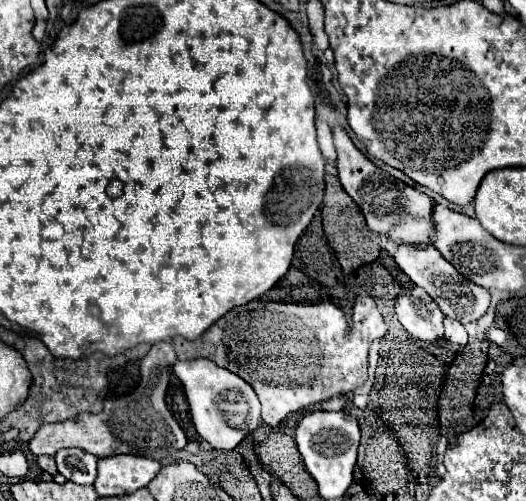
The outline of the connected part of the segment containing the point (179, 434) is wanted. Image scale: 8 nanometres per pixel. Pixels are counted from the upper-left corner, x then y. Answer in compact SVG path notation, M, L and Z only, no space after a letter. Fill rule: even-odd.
M160 341L150 347L144 355L140 371L142 383L130 395L120 399L106 399L102 413L96 415L76 415L74 419L66 419L62 423L44 423L34 437L28 441L28 449L34 457L40 455L56 455L62 447L80 447L96 457L110 457L120 453L146 455L152 459L166 459L174 453L182 451L188 443L182 427L174 419L174 415L166 407L166 391L170 385L170 367L178 361L170 341ZM160 415L160 417L156 417Z

